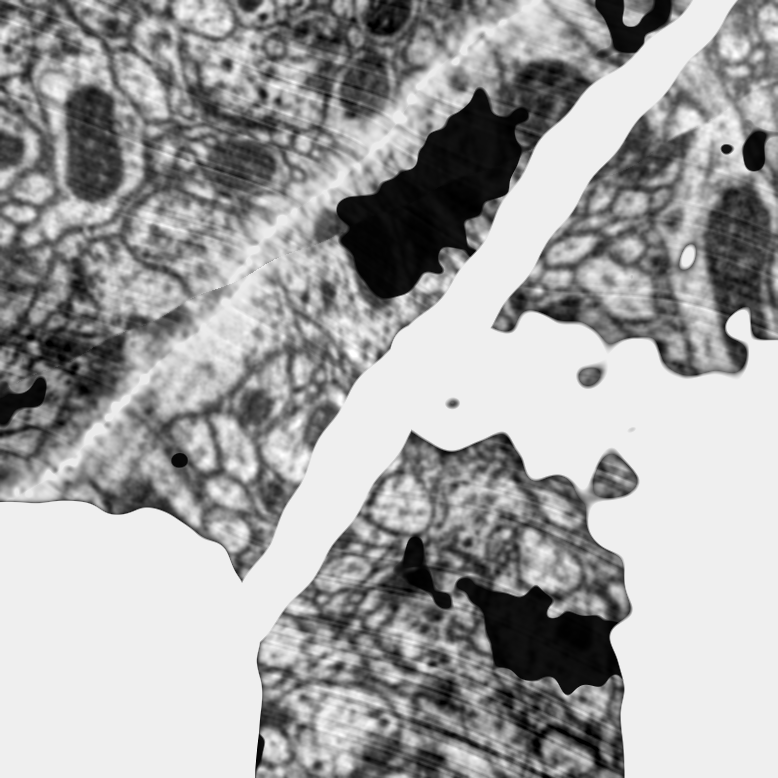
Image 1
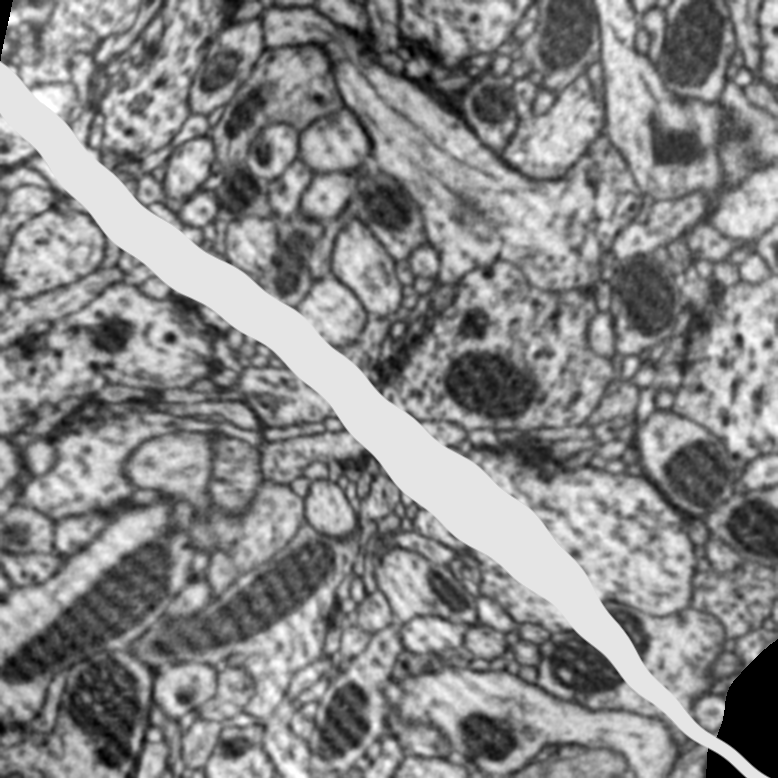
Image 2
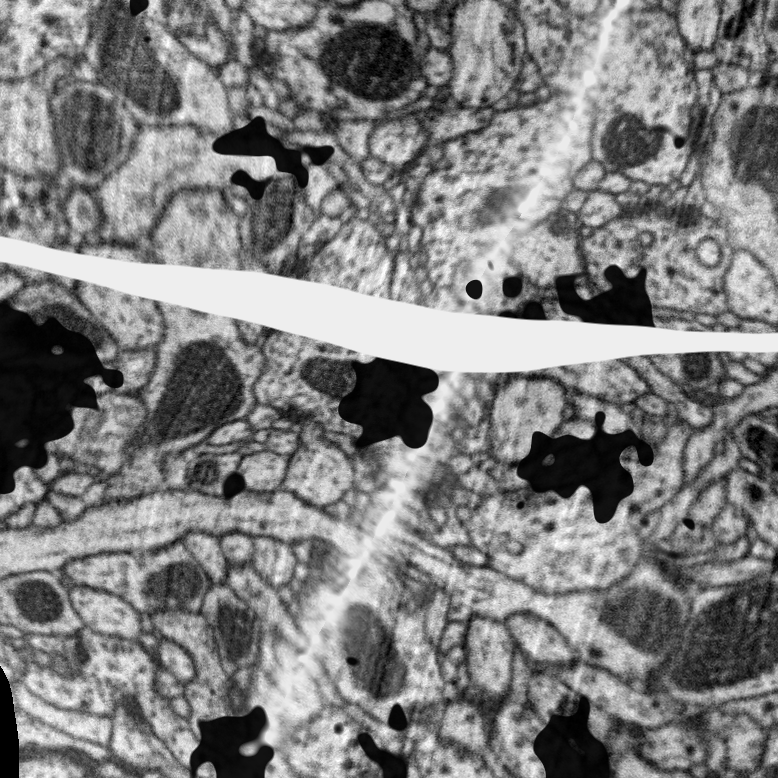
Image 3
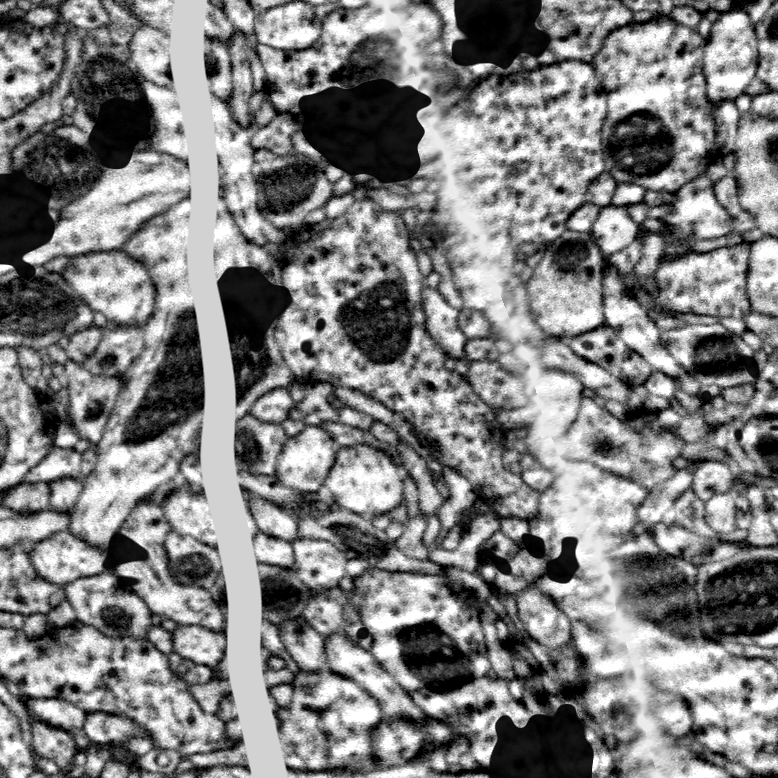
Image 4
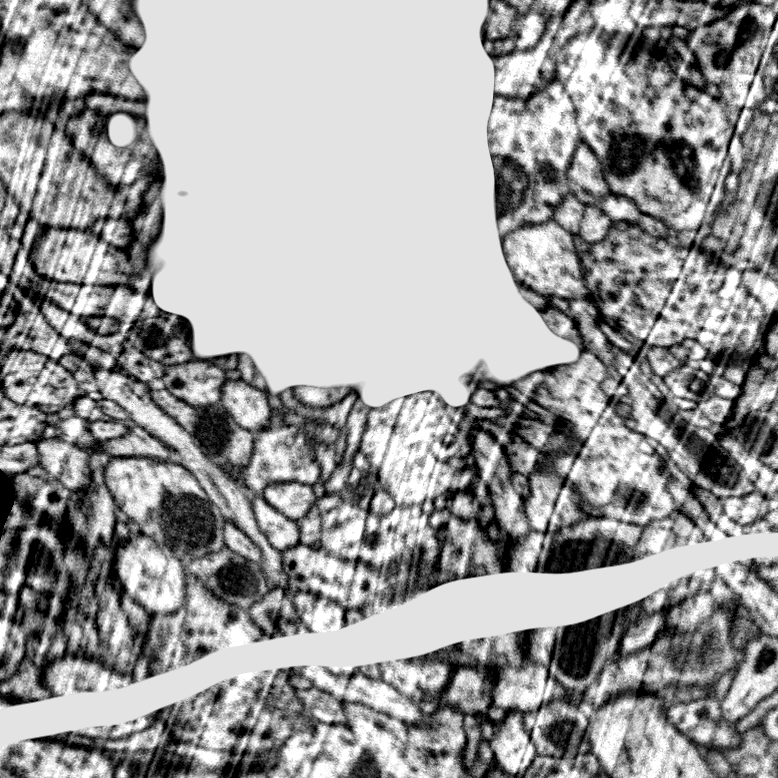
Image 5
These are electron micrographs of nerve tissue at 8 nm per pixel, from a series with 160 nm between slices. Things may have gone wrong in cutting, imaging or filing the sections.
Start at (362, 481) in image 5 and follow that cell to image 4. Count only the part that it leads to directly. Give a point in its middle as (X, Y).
(357, 537)

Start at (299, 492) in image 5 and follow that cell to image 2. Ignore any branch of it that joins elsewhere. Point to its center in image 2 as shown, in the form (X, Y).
(250, 243)

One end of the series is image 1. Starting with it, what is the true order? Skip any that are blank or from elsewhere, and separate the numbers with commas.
1, 2, 4, 3, 5

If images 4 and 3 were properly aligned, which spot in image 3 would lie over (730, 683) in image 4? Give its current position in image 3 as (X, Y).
(724, 727)

